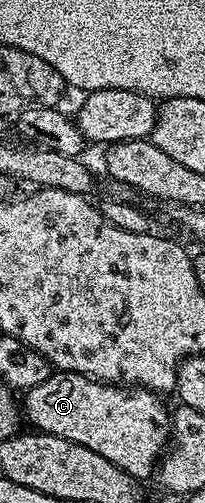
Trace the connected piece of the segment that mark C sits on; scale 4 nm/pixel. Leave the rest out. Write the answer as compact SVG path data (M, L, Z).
M56 370L42 386L23 393L22 412L35 431L78 442L78 446L102 454L102 458L144 482L151 472L153 475L170 439L170 412L160 400L147 388L106 384L77 372Z

